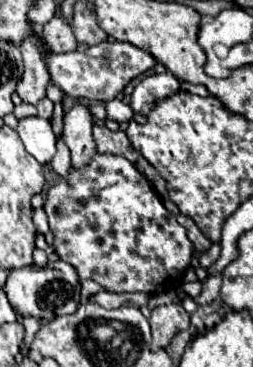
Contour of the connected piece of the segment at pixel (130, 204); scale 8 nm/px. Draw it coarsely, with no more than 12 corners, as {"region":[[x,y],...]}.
{"region":[[122,155],[48,189],[54,251],[112,293],[178,289],[186,229]]}

